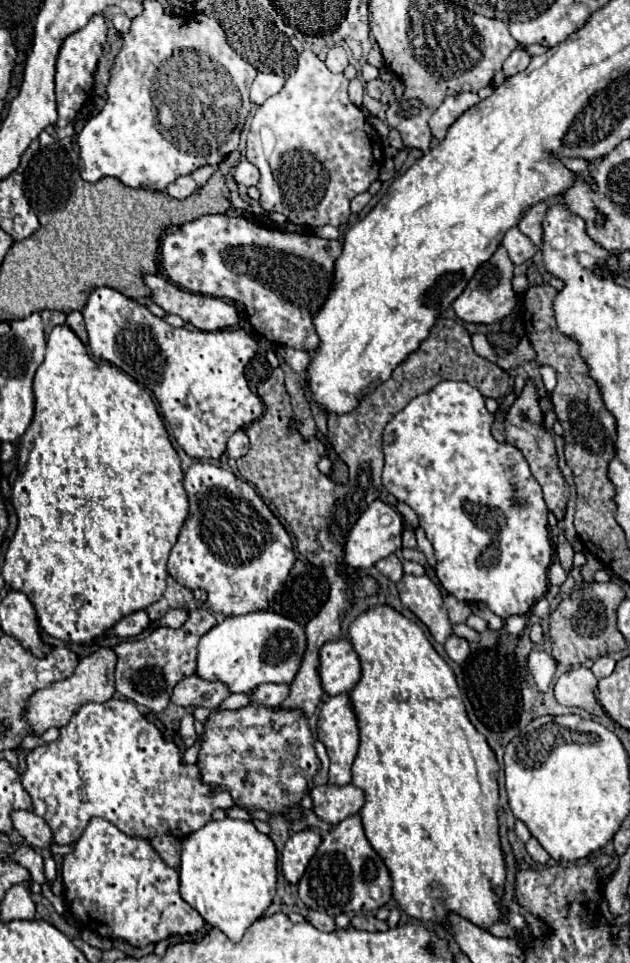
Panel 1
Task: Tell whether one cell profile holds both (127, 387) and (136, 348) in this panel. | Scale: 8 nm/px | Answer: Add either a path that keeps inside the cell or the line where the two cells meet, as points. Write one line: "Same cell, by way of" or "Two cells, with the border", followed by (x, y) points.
Two cells, with the border (111, 364), (114, 364), (123, 372), (129, 374), (133, 380), (149, 389), (150, 393), (154, 396), (159, 411)

